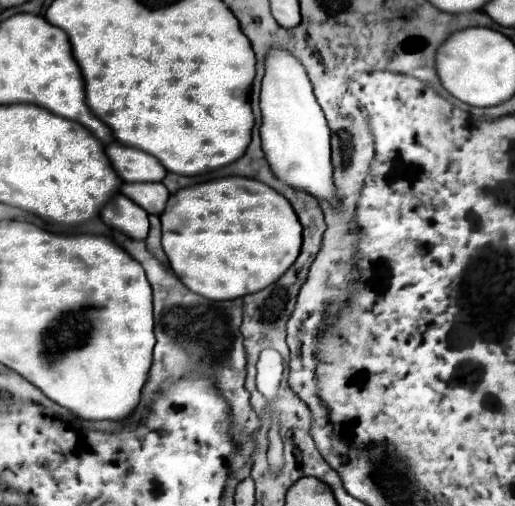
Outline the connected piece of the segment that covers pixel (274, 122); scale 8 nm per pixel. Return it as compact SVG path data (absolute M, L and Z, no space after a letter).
M270 50L266 58L266 74L260 92L262 108L262 150L272 174L294 190L314 196L318 202L336 204L336 186L330 162L330 128L318 106L312 84L304 66L286 50Z

